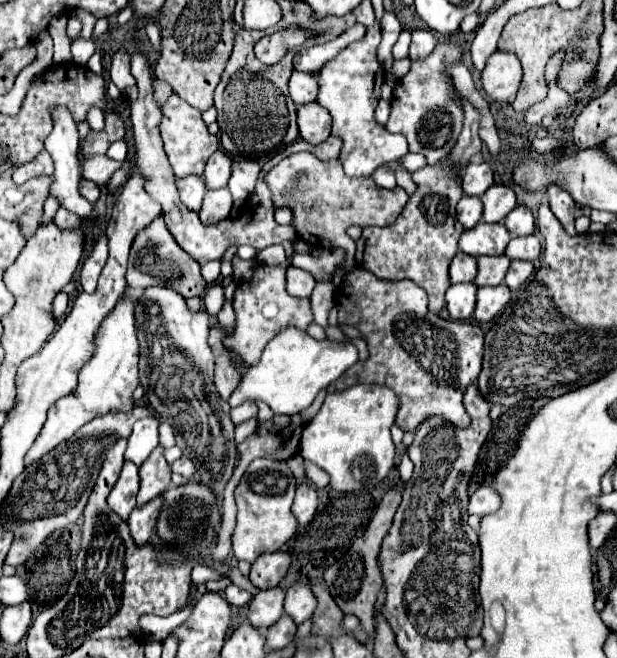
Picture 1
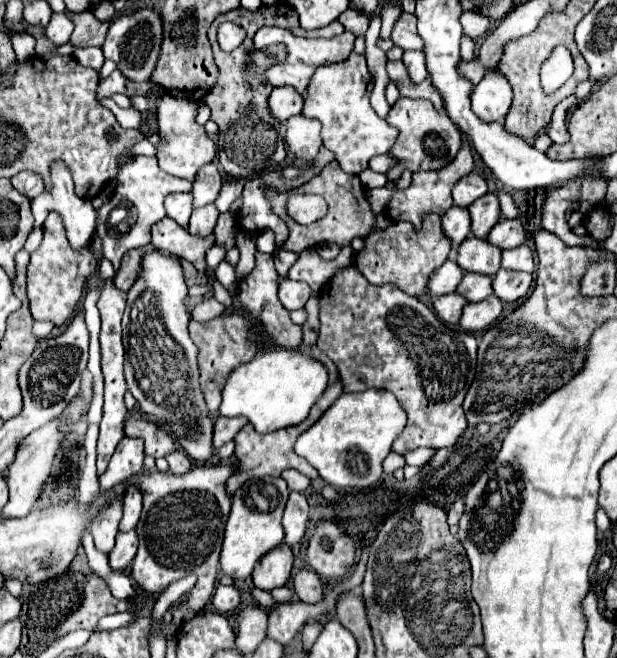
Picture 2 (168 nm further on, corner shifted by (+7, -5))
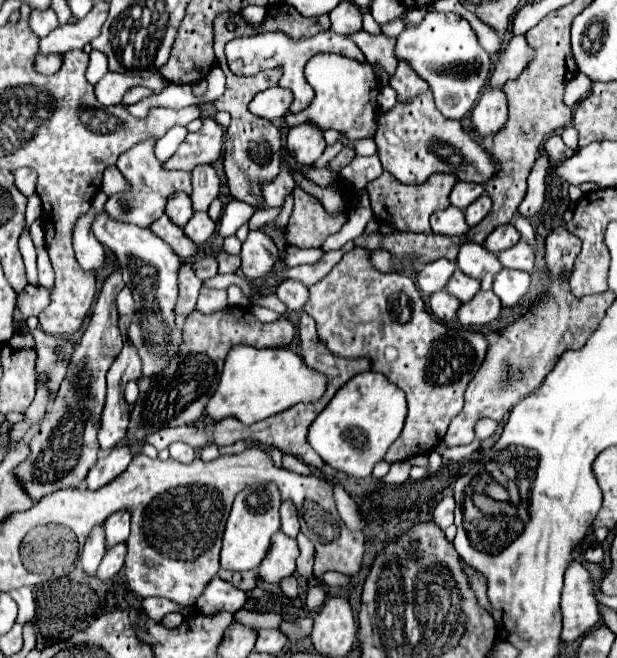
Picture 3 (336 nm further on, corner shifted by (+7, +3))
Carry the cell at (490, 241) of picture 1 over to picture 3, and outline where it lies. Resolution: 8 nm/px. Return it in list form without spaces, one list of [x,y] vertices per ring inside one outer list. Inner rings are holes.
[[[467,242],[461,246],[457,266],[467,276],[479,280],[481,290],[489,290],[497,272],[503,268],[495,254],[487,252],[481,244],[473,244],[473,242]]]

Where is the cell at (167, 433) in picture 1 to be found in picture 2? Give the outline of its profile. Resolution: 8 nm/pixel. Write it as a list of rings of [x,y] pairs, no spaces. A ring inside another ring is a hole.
[[[177,449],[175,452],[166,455],[165,459],[169,462],[169,470],[173,474],[185,474],[185,472],[191,470],[191,460],[189,460],[189,456],[183,454],[183,450],[181,449]]]

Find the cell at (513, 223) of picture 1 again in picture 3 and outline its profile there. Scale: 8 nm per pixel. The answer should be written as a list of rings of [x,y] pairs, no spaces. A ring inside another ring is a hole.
[[[505,224],[505,226],[499,226],[499,228],[495,228],[489,236],[487,236],[487,240],[485,240],[485,248],[489,250],[489,252],[493,252],[493,254],[497,254],[497,252],[501,252],[501,250],[507,250],[507,248],[511,248],[511,246],[515,246],[517,242],[519,242],[519,232],[515,230],[515,226],[513,224]]]

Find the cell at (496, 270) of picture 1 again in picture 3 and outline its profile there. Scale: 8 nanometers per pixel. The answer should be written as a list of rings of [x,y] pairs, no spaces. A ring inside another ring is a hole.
[[[455,270],[453,276],[449,278],[449,284],[447,284],[445,290],[449,290],[451,296],[457,296],[457,300],[467,302],[479,292],[479,282],[465,276],[461,270]]]

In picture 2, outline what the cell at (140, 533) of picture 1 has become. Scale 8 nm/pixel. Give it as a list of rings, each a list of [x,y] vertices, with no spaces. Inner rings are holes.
[[[131,530],[131,532],[119,532],[117,534],[117,542],[113,546],[113,550],[109,552],[109,564],[113,570],[123,570],[127,566],[131,566],[135,554],[137,554],[137,546],[139,546],[139,540],[137,540],[137,532]]]

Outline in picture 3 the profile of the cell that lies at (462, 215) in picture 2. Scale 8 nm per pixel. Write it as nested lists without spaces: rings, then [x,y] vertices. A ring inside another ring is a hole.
[[[455,206],[435,212],[431,216],[431,228],[435,234],[445,234],[445,236],[463,236],[465,232],[469,232],[463,210],[455,208]]]

